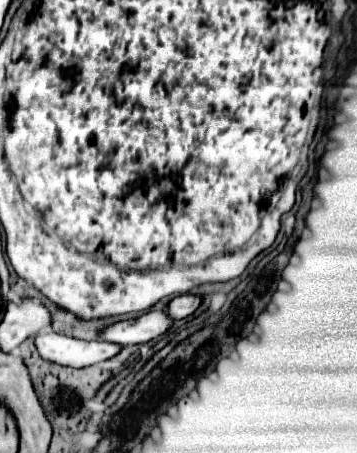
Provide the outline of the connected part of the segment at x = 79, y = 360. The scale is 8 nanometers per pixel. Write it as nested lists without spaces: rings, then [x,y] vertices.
[[[55,332],[35,336],[35,348],[43,360],[59,366],[71,366],[71,368],[99,364],[119,352],[119,346],[115,344],[107,344],[101,340],[87,342]]]

